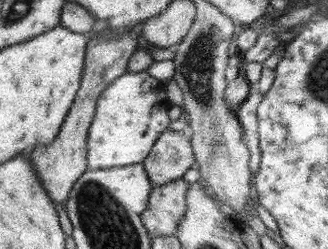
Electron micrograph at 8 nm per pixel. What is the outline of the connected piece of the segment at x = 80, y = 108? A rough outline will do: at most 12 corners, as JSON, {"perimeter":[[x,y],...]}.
{"perimeter":[[131,30],[91,36],[76,98],[30,163],[56,209],[89,169],[100,93],[138,50]]}

